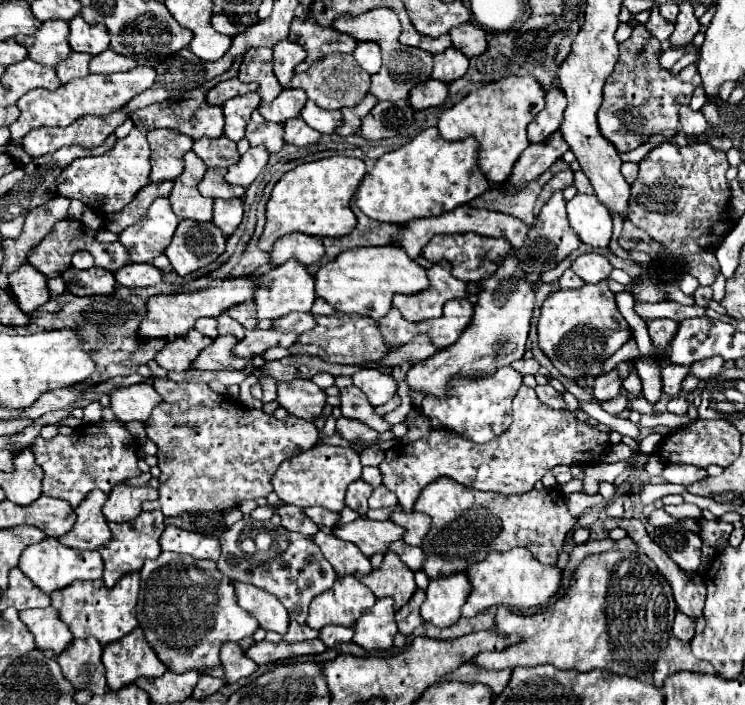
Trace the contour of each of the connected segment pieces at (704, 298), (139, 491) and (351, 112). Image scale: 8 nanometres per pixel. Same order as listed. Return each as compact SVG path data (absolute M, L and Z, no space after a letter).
M699 286L699 288L695 290L695 294L693 294L695 304L701 307L707 307L707 304L711 302L711 296L713 296L713 292L711 292L711 288L709 288L709 286L707 286L707 288Z
M117 484L103 506L103 514L109 522L127 522L141 514L141 502L157 500L157 490L151 486L133 488L127 484Z
M367 94L357 106L353 106L353 108L343 108L343 110L341 110L341 112L343 112L343 124L335 130L335 134L339 134L339 136L355 134L355 132L359 130L359 126L361 126L361 118L367 116L369 110L371 110L375 104L377 104L377 100L375 100L371 94Z

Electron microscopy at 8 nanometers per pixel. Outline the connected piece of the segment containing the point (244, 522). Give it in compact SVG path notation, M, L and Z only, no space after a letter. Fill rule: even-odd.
M243 516L239 522L235 522L231 528L227 528L223 532L223 536L221 536L221 550L223 550L223 554L217 560L217 568L225 576L229 576L235 582L249 582L249 584L253 584L253 586L273 594L287 608L291 620L295 620L299 624L305 624L305 620L307 620L309 602L315 596L319 596L321 592L329 590L331 584L337 580L335 570L331 568L331 564L327 564L327 560L323 558L319 546L311 538L305 538L299 532L289 532L283 526L273 526L271 522L253 520L249 516Z

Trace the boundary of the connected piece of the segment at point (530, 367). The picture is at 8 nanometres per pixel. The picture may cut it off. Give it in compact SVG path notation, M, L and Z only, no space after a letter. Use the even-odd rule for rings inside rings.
M517 360L515 364L511 364L517 372L521 372L521 374L537 374L539 372L539 362L537 360Z

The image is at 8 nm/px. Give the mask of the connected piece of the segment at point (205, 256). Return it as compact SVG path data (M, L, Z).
M181 220L165 256L169 256L169 262L179 276L187 276L217 260L223 250L225 236L215 224Z

